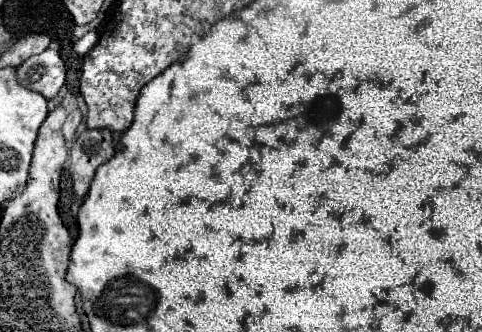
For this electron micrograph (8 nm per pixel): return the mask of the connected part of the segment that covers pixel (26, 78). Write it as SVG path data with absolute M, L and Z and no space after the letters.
M47 48L17 68L17 80L29 90L35 90L45 98L53 98L65 84L65 62L57 50Z

